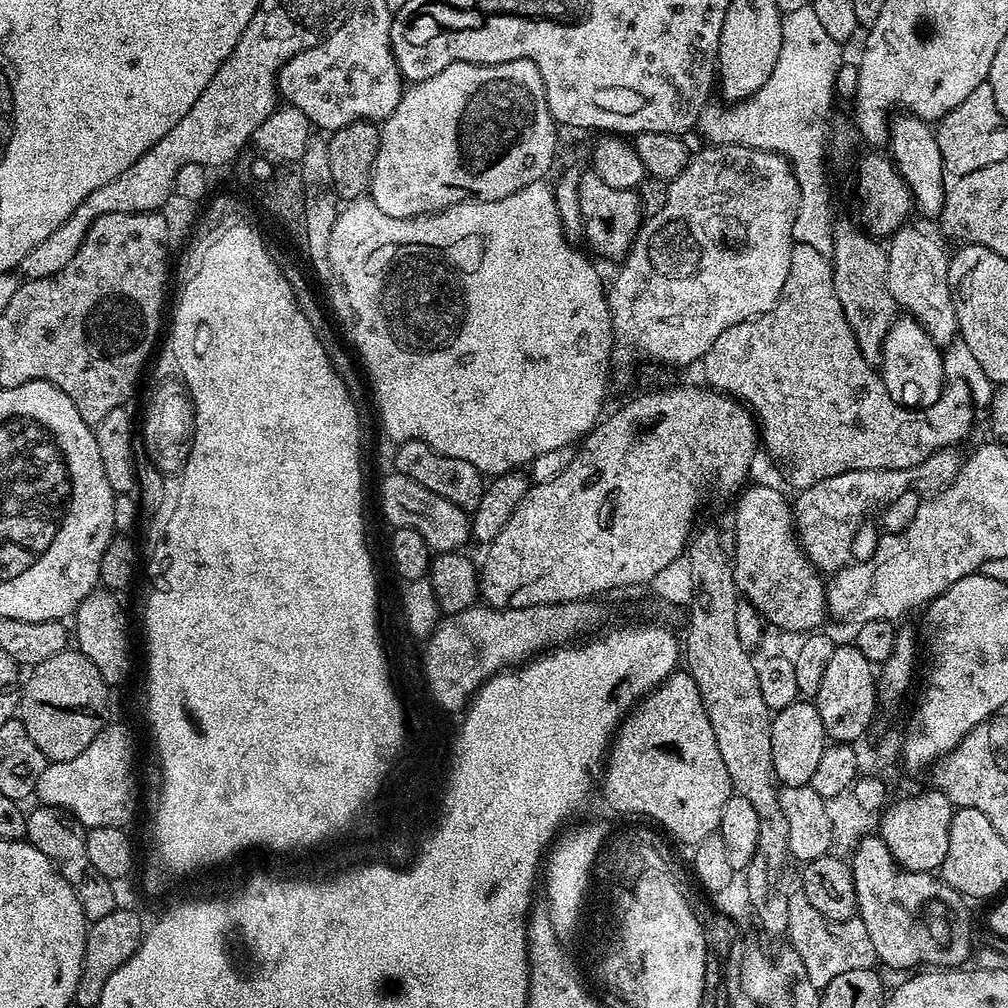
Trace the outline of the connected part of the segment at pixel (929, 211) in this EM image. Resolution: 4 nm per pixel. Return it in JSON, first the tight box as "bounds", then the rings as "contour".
{"bounds":[887,114,946,217],"contour":[[[911,114],[893,115],[888,124],[887,147],[892,148],[891,159],[912,192],[915,211],[924,216],[939,217],[940,211],[943,210],[946,173],[933,125]]]}

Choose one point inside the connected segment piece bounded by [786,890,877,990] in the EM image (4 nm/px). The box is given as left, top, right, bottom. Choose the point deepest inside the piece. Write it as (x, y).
(827, 948)

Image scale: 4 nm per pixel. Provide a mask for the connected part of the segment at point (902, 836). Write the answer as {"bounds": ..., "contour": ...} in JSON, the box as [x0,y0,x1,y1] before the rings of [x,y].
{"bounds":[878,790,954,873],"contour":[[[929,790],[917,796],[908,796],[905,800],[889,803],[879,817],[878,835],[884,839],[884,845],[890,850],[900,867],[907,872],[935,873],[946,858],[946,848],[950,846],[950,820],[954,805],[944,792]]]}

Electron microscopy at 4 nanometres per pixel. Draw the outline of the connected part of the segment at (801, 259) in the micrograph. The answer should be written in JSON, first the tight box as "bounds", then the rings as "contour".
{"bounds":[702,243,974,490],"contour":[[[793,243],[790,250],[790,274],[782,286],[780,300],[770,311],[761,316],[755,316],[752,320],[742,322],[738,326],[730,326],[722,334],[718,334],[714,346],[705,354],[702,367],[707,387],[724,393],[725,396],[735,396],[737,400],[748,405],[752,409],[758,425],[758,436],[768,447],[774,463],[780,467],[780,472],[793,484],[796,490],[814,486],[814,482],[822,482],[822,478],[834,478],[834,474],[846,474],[850,470],[874,470],[885,468],[886,470],[902,470],[913,468],[924,460],[930,458],[942,448],[956,448],[972,432],[972,410],[974,411],[974,397],[970,386],[962,380],[949,379],[944,385],[942,394],[934,406],[925,408],[903,408],[890,394],[884,385],[884,379],[873,365],[862,358],[862,350],[858,350],[858,342],[854,340],[854,330],[850,330],[850,322],[846,322],[846,314],[842,314],[842,302],[838,302],[838,294],[834,294],[834,278],[832,277],[832,262],[827,255],[824,256],[812,244]]]}

